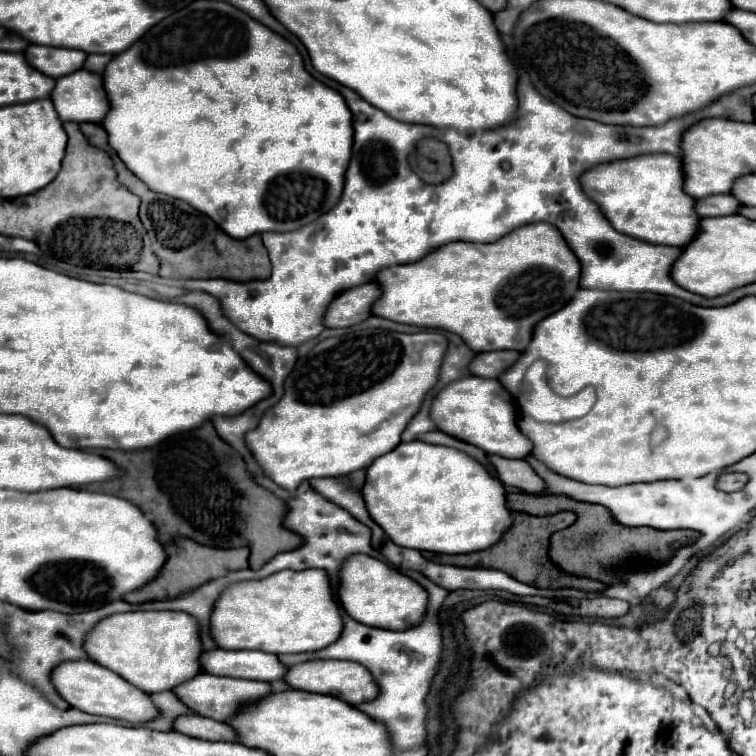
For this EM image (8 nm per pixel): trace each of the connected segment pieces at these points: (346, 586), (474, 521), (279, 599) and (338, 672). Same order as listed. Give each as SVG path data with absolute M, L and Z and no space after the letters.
M354 555L346 559L346 565L340 571L338 597L342 597L344 611L358 623L374 625L380 629L406 631L410 625L418 625L418 621L422 621L428 593L414 579L388 567L384 561L370 555Z
M424 441L400 443L394 451L378 457L370 471L366 473L366 483L362 487L368 511L372 509L374 521L384 529L384 533L400 547L410 547L418 551L448 553L456 555L458 551L484 551L496 545L502 535L512 527L512 515L506 507L506 491L502 481L492 477L484 465L466 453L444 447L430 445Z
M280 571L262 581L242 581L228 587L214 605L212 637L222 649L262 649L266 653L312 653L338 641L342 635L342 615L332 597L332 587L326 571Z
M332 659L330 661L308 661L308 663L300 663L300 665L290 667L286 673L286 683L290 683L294 689L338 697L350 705L374 701L374 697L378 697L378 693L380 693L378 683L372 679L372 673L366 667L362 667L358 663L332 661Z

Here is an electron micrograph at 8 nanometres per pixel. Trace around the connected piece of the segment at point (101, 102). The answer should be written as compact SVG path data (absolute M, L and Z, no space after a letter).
M86 69L56 79L52 103L62 121L74 123L100 125L110 111L106 91L102 89L102 75Z

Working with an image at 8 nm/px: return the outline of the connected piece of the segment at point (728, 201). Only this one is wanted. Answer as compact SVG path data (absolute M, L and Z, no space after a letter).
M718 195L696 201L696 209L700 217L726 217L736 215L742 203L734 195Z

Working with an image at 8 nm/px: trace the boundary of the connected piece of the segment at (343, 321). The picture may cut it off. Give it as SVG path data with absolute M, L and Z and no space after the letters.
M366 283L340 293L328 307L324 325L352 327L372 317L372 307L380 299L382 289L378 283Z

